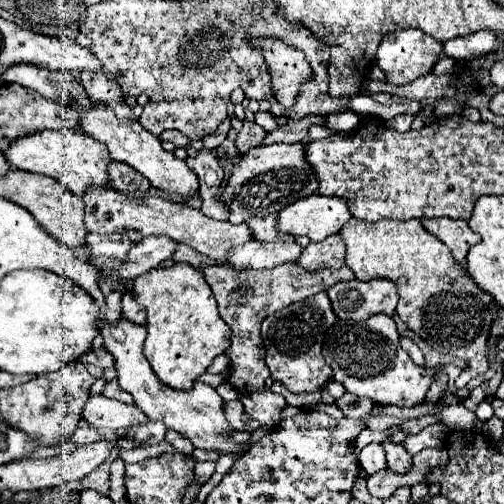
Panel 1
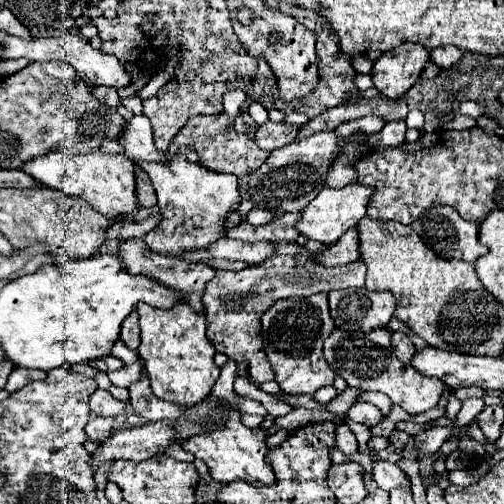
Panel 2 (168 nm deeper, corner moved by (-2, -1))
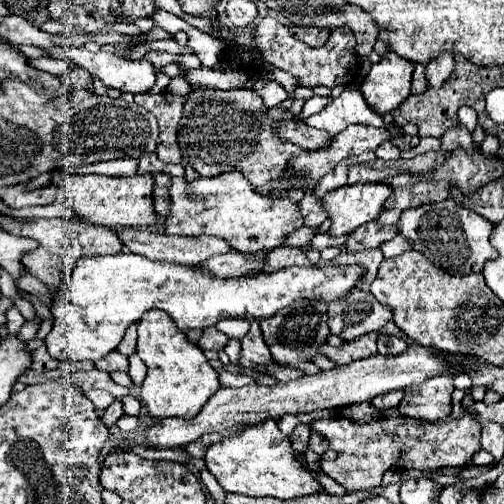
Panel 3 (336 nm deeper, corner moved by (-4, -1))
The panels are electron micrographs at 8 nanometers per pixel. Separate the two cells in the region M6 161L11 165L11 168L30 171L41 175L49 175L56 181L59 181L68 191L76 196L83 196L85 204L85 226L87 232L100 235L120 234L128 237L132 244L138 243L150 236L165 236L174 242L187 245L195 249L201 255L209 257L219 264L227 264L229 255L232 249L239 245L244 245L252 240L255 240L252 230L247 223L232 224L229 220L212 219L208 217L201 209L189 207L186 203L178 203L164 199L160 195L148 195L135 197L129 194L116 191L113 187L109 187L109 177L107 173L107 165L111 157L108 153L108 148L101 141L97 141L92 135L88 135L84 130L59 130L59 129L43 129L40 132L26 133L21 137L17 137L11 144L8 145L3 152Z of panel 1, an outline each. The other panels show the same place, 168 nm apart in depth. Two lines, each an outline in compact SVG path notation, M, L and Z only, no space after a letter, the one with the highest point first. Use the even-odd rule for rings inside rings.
M43 129L17 137L3 152L11 168L49 175L76 196L83 196L88 186L109 186L108 148L84 130Z
M93 185L85 189L83 200L87 232L100 235L120 234L128 237L132 244L150 236L165 236L177 244L195 249L219 264L227 264L232 249L255 240L247 223L232 224L229 220L212 219L201 209L189 207L184 202L164 199L160 195L135 197L116 191L113 187Z

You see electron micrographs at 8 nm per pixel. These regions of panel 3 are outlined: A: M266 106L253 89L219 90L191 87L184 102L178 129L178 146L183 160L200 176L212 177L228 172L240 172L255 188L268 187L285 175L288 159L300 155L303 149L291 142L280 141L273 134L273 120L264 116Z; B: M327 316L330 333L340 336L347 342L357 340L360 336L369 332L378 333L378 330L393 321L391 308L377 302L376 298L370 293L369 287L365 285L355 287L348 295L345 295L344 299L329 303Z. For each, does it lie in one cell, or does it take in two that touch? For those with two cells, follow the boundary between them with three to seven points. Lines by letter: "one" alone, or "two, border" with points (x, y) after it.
A: one
B: one

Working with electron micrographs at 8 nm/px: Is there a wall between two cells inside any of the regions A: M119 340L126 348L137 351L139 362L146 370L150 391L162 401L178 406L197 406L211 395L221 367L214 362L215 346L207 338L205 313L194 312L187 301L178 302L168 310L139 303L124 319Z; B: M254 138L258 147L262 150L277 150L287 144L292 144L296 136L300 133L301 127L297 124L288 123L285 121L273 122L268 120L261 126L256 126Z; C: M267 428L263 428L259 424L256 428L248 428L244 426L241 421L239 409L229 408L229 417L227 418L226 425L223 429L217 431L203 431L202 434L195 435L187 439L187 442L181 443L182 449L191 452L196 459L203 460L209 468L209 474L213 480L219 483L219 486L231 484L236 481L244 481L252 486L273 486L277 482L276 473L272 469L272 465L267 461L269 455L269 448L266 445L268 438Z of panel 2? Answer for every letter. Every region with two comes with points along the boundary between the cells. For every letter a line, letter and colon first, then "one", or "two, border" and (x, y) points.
A: two, border (136, 311), (137, 323), (139, 325), (137, 350)
B: one
C: one

